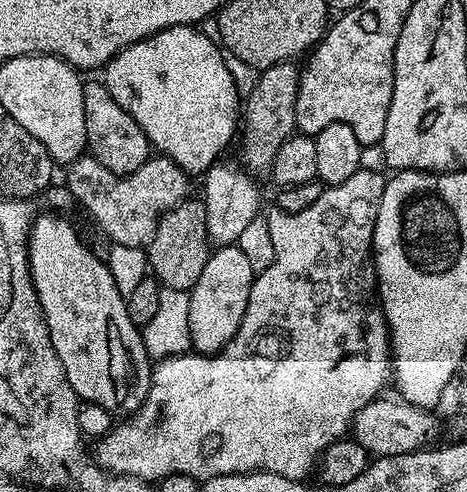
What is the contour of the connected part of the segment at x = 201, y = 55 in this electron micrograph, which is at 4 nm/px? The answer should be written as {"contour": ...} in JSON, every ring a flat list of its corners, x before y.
{"contour":[[196,26,168,27,147,39,135,41,103,68,103,82,111,97,135,117,135,125,143,129,150,148,157,147,162,156,179,165,190,176,200,176,222,158,221,150,239,131,239,95,237,83,225,64,222,48,208,39]]}

